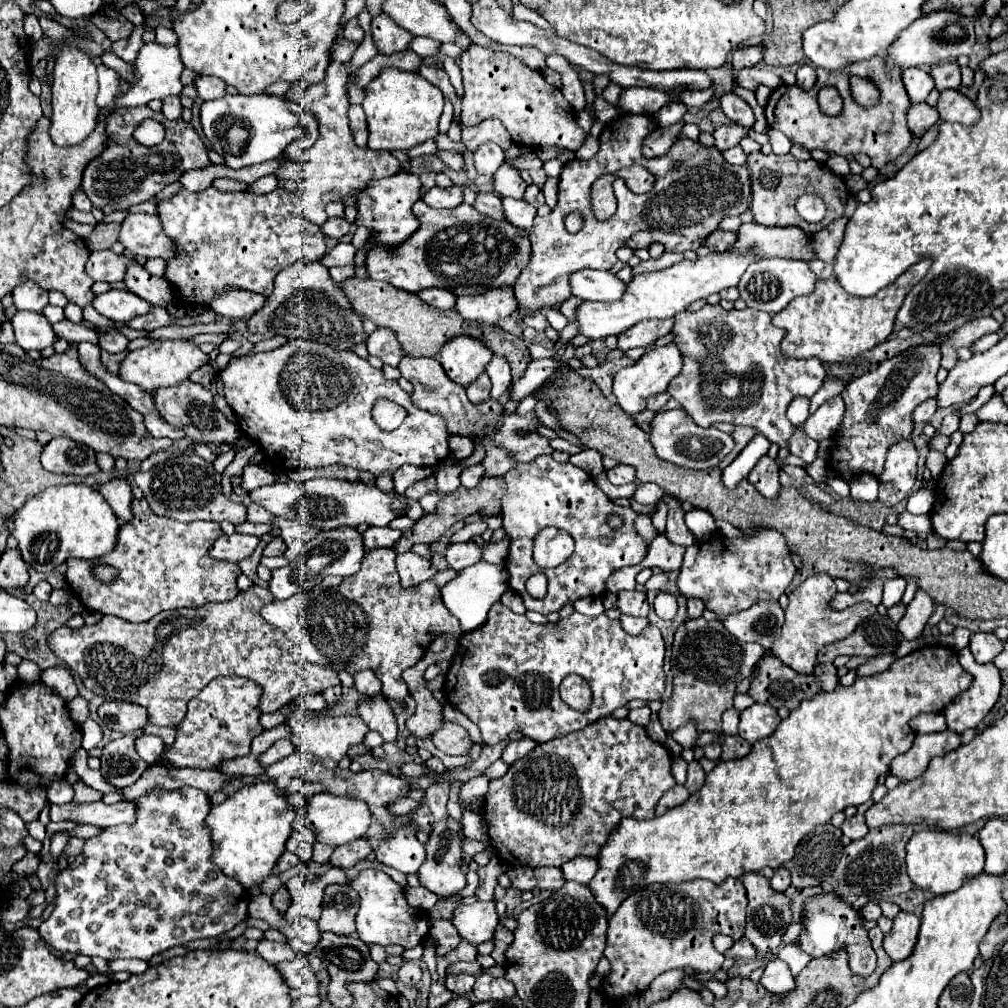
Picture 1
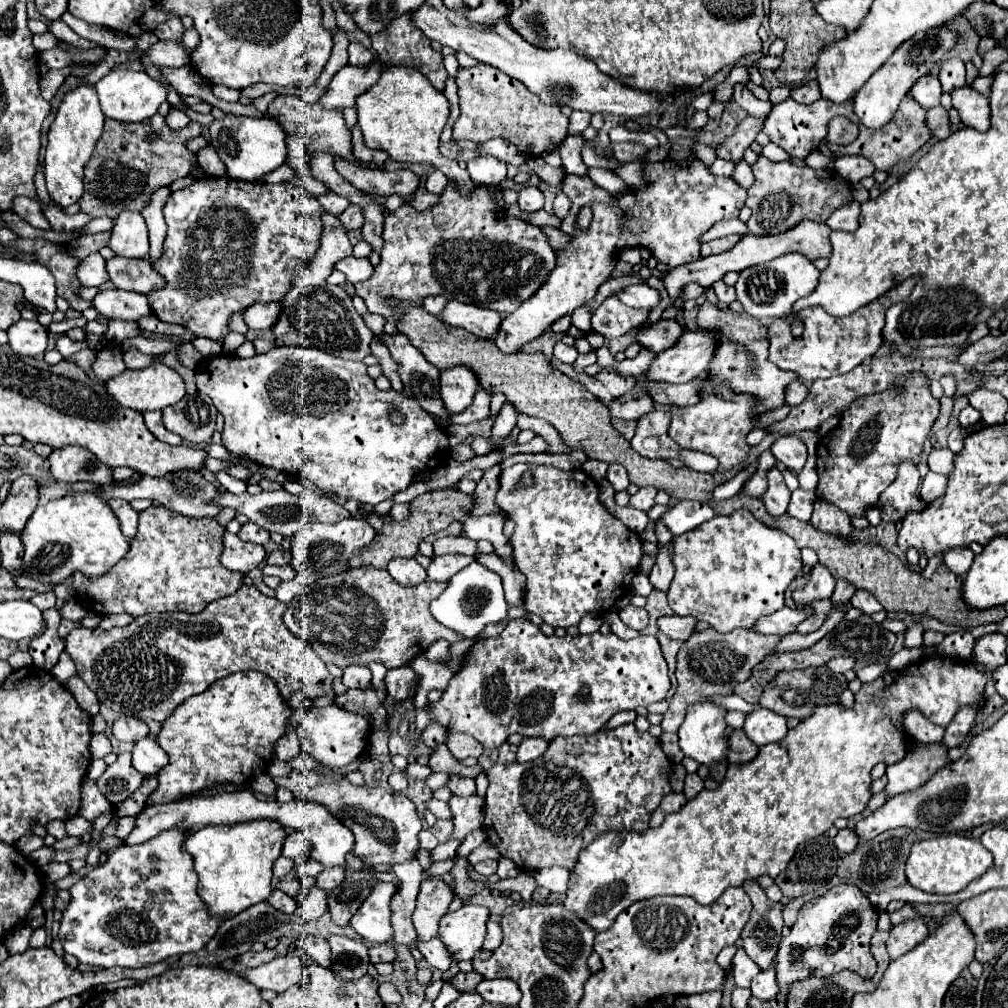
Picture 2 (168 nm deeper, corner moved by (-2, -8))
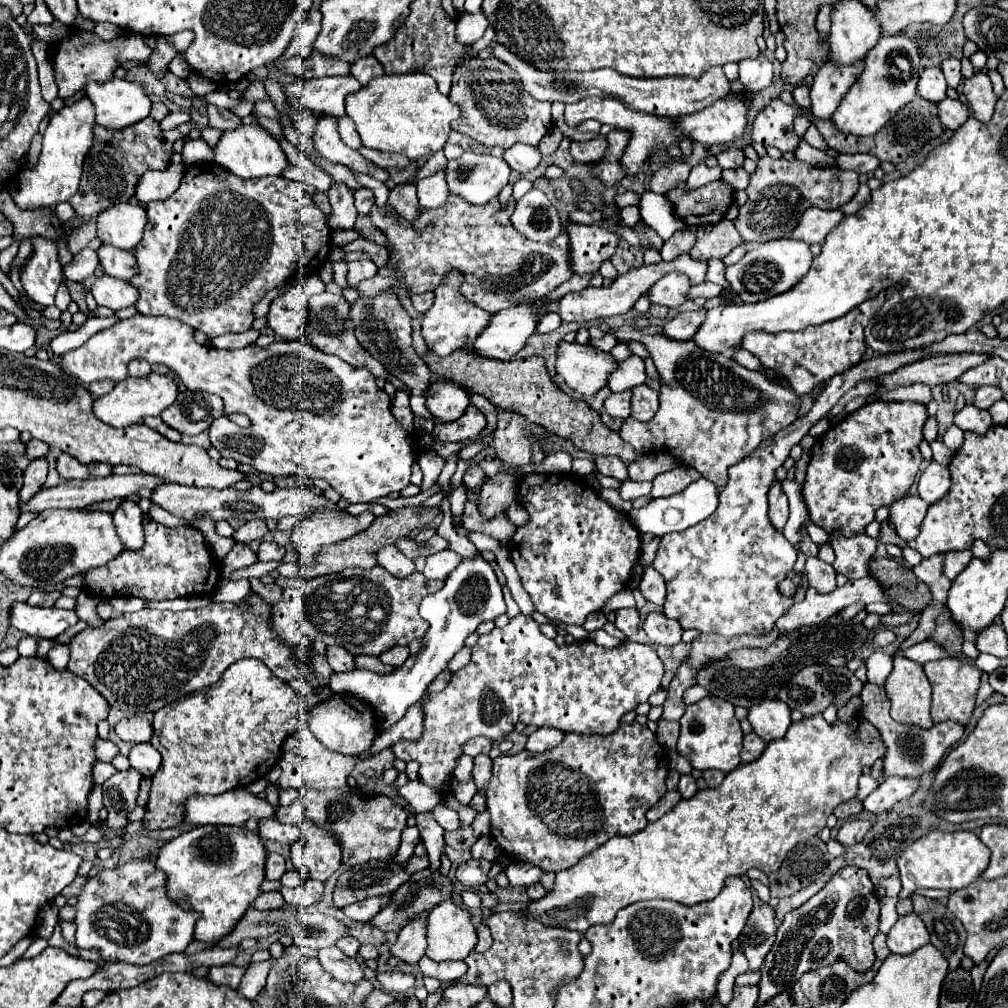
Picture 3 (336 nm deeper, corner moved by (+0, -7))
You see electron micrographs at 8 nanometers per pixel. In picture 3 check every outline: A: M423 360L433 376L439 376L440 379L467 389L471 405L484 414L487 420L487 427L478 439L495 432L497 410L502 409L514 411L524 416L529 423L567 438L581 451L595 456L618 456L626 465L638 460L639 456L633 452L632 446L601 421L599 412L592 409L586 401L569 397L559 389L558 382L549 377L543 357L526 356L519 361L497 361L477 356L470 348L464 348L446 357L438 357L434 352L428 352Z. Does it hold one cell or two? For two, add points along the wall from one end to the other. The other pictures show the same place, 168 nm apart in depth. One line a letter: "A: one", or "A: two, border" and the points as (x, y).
A: two, border (468, 392), (471, 391), (482, 395), (497, 409)

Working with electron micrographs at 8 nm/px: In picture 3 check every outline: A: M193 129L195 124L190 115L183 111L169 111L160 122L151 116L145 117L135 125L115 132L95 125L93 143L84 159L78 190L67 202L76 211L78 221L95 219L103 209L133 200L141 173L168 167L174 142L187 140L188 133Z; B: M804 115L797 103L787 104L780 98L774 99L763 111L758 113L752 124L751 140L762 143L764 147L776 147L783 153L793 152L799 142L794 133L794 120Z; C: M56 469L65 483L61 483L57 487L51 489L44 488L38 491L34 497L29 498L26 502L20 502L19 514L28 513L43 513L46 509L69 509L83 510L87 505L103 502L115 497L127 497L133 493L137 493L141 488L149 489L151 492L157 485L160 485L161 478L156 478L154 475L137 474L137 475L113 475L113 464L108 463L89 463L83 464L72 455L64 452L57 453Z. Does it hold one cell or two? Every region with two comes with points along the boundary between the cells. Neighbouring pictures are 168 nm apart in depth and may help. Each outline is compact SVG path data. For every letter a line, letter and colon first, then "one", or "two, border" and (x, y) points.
A: two, border (190, 120), (170, 129), (162, 128), (159, 122)
B: one
C: two, border (112, 475), (89, 478), (66, 480)

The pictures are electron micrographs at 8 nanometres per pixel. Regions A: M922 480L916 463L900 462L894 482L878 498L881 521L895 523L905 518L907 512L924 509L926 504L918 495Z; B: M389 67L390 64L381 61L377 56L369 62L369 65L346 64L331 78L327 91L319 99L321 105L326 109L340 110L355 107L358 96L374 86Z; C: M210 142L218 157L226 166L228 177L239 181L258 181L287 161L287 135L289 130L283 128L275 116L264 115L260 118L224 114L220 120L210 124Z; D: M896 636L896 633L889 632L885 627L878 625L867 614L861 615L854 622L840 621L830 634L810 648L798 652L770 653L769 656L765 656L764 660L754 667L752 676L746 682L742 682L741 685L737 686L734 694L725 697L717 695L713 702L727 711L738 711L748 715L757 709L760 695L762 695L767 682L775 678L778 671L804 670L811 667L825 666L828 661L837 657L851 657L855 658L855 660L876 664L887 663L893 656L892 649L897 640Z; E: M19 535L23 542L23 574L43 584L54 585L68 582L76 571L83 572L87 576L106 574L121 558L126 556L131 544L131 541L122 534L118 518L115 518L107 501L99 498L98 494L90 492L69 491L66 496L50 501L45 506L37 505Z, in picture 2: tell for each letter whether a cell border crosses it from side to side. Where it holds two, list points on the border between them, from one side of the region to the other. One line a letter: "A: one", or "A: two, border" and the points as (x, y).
A: one
B: one
C: one
D: two, border (735, 692), (747, 701), (757, 705)
E: one

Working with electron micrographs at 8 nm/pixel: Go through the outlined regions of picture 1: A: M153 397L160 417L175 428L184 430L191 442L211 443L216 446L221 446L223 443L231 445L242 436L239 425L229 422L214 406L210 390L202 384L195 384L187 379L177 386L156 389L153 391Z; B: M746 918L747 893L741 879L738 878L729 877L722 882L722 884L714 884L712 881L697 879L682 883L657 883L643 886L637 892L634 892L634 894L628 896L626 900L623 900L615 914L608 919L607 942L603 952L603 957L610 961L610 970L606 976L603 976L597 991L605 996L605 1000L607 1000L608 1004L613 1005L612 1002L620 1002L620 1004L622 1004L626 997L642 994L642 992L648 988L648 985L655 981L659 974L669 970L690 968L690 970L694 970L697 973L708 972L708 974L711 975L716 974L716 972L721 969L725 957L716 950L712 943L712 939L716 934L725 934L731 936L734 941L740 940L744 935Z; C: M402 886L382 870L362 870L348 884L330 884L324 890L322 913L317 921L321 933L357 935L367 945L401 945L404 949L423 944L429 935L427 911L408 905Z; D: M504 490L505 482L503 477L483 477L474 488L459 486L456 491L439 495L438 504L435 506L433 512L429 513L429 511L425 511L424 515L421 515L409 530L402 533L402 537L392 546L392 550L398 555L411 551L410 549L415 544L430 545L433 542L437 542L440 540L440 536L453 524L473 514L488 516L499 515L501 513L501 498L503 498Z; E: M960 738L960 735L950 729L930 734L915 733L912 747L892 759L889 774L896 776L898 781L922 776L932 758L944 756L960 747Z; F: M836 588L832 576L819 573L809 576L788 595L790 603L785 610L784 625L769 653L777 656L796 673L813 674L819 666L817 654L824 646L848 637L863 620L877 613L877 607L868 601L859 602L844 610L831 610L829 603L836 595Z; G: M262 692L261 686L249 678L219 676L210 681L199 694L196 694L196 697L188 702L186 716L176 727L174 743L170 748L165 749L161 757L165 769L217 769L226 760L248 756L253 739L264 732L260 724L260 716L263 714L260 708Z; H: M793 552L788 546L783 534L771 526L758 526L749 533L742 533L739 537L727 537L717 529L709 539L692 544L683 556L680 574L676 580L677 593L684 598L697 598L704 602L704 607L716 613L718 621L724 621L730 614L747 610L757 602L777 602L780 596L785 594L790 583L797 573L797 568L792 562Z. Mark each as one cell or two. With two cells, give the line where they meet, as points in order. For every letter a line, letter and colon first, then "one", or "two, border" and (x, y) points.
A: one
B: one
C: two, border (349, 882), (359, 898), (357, 912), (354, 916), (356, 933)
D: one
E: one
F: one
G: one
H: one

